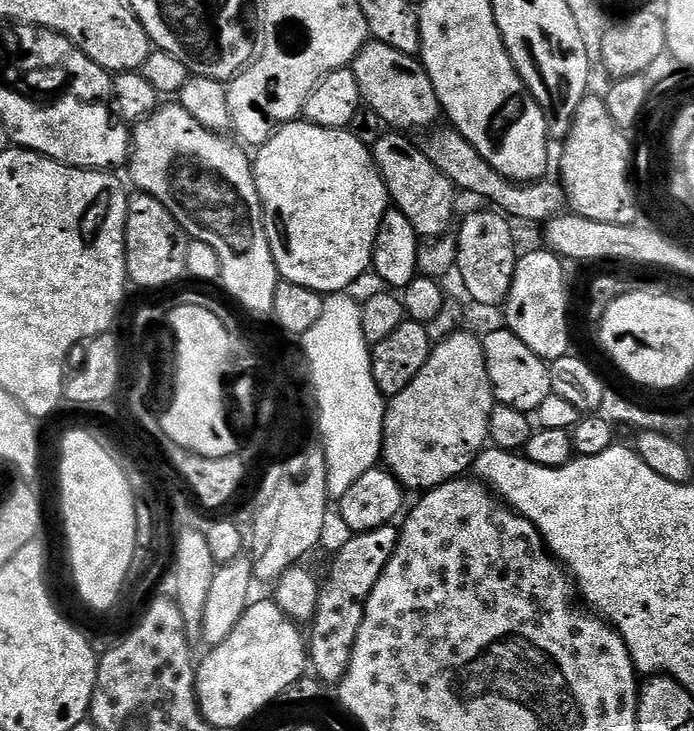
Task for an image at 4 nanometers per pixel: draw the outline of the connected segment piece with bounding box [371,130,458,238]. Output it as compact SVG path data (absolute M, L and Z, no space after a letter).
M388 130L381 135L376 144L371 145L372 157L376 159L376 169L382 174L384 184L388 187L388 195L391 203L406 218L410 218L410 226L421 238L440 238L452 224L452 215L456 212L456 185L426 158L426 154L420 149L419 143L407 140L407 135L396 130Z

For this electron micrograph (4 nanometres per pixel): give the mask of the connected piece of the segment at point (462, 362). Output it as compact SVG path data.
M461 330L441 340L410 386L387 401L383 467L408 490L437 488L463 477L489 443L490 414L496 405L486 370L483 339Z

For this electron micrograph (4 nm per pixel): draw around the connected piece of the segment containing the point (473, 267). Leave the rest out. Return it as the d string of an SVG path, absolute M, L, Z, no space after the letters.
M480 206L460 224L460 233L454 236L456 242L455 271L468 291L468 296L484 308L499 309L510 294L514 282L514 270L518 259L516 240L512 237L513 221L499 210Z

